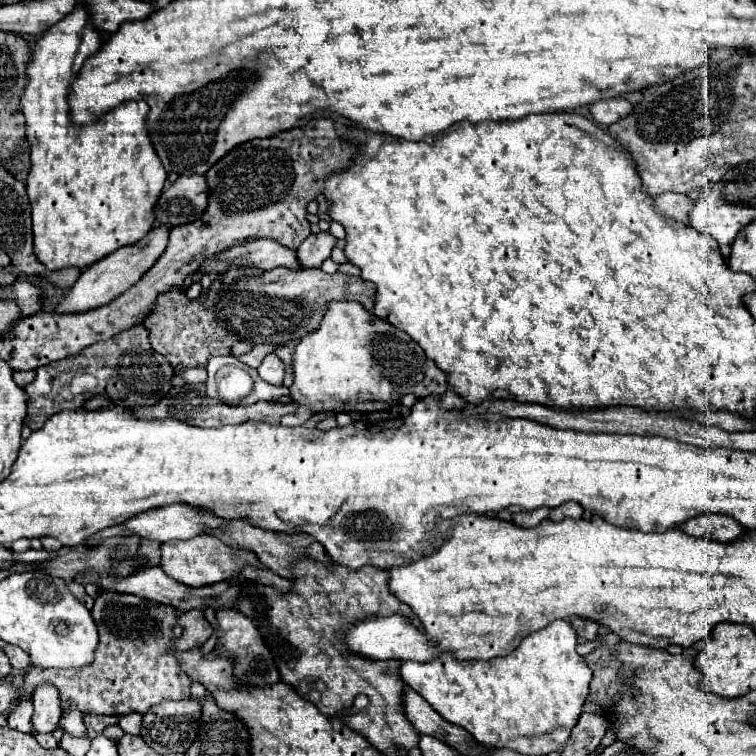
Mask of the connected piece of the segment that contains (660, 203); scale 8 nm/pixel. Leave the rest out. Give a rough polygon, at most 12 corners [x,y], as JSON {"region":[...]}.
{"region":[[680,193],[656,197],[658,213],[690,225],[694,199]]}

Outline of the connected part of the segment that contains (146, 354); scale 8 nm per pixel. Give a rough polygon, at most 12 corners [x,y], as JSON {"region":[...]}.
{"region":[[142,323],[36,369],[26,425],[82,407],[80,373],[96,393],[154,405],[172,365]]}

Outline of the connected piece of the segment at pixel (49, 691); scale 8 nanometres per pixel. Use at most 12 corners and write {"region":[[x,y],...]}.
{"region":[[56,689],[32,695],[32,735],[52,733],[62,715]]}

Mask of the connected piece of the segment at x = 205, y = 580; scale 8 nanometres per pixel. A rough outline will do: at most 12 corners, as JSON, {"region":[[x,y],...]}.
{"region":[[208,533],[162,543],[162,571],[188,587],[224,581],[246,563]]}

